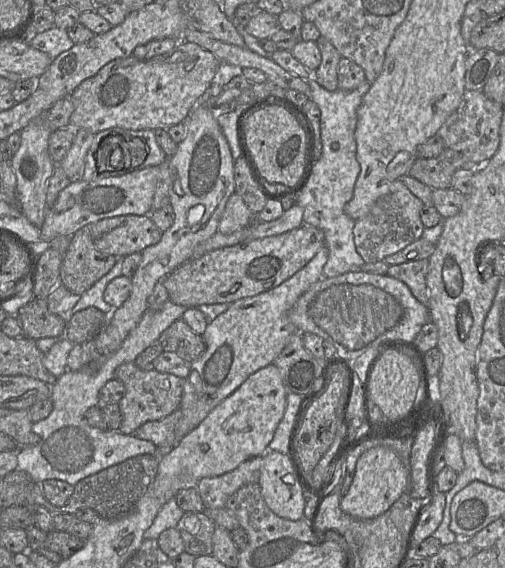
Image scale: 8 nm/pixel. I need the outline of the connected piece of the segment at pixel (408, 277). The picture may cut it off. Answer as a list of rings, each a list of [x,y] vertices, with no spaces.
[[[429,259],[410,261],[398,265],[390,265],[386,275],[404,282],[414,297],[428,307],[428,267]]]

